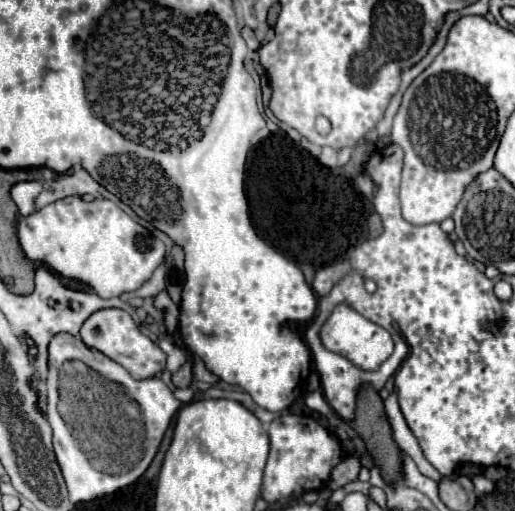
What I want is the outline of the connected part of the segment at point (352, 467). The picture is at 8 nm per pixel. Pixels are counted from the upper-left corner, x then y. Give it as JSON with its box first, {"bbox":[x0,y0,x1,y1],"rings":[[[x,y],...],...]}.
{"bbox":[329,457,361,491],"rings":[[[345,457],[345,459],[333,469],[333,473],[331,473],[331,481],[329,481],[331,491],[341,489],[341,487],[345,487],[347,483],[357,481],[359,469],[361,469],[361,465],[359,465],[359,459],[357,459],[357,457]]]}

